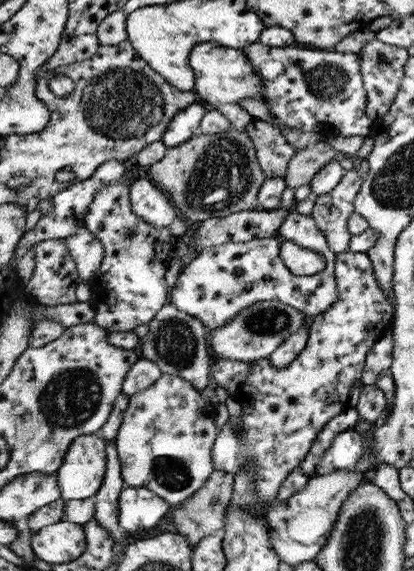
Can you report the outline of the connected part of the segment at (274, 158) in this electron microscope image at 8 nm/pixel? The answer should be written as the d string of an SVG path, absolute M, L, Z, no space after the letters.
M253 119L245 131L253 139L259 163L267 178L285 178L289 163L297 149L282 135L280 128L266 121Z

